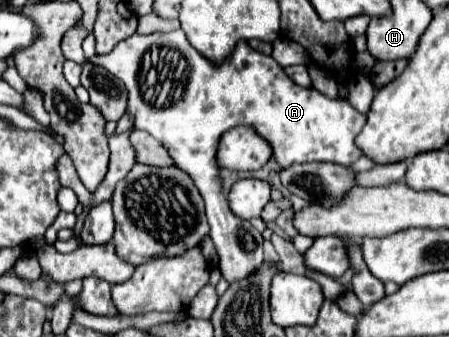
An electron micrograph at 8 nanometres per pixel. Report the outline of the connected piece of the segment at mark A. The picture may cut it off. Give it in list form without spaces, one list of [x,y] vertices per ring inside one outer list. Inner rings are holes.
[[[178,28],[174,32],[124,38],[110,54],[94,54],[88,58],[88,62],[102,66],[124,82],[130,92],[128,112],[136,116],[134,126],[150,132],[168,150],[174,164],[192,176],[206,202],[210,238],[218,250],[220,270],[228,284],[246,280],[260,270],[264,262],[264,238],[248,220],[238,218],[230,210],[228,198],[222,194],[221,169],[216,154],[220,136],[226,130],[234,128],[236,124],[252,124],[256,132],[272,144],[280,168],[288,168],[296,162],[334,162],[348,166],[362,156],[354,144],[354,138],[366,124],[366,116],[356,112],[346,100],[330,100],[314,88],[300,88],[284,74],[274,58],[252,50],[248,42],[238,42],[232,56],[226,58],[222,66],[214,66],[188,44],[184,32]],[[152,46],[176,48],[188,60],[188,80],[184,94],[168,108],[154,108],[144,102],[136,84],[142,56]]]

